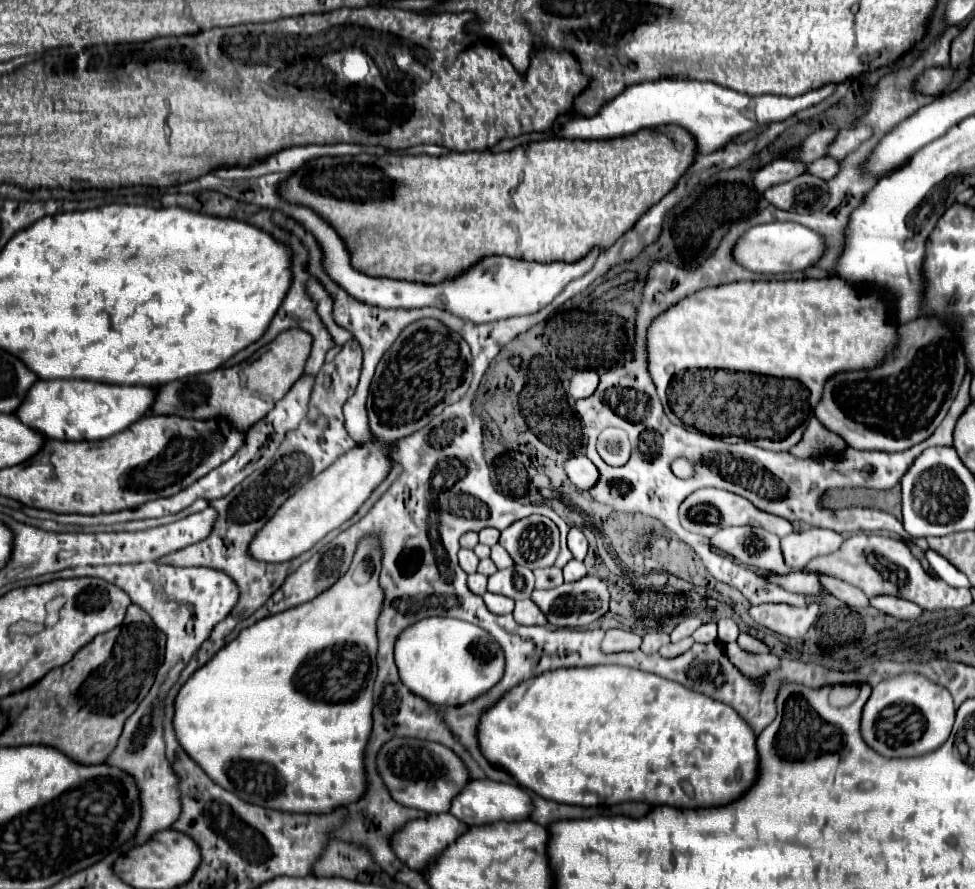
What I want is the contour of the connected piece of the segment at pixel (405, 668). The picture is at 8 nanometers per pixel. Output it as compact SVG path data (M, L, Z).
M424 618L404 634L400 634L396 648L396 666L400 680L430 704L462 706L486 694L504 674L504 652L500 644L480 626L456 618Z

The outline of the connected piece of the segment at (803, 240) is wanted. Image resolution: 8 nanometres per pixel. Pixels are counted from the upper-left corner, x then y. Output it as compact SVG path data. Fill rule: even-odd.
M770 222L750 228L734 248L734 258L752 272L780 274L780 272L798 272L814 266L826 254L826 242L820 234L798 222Z

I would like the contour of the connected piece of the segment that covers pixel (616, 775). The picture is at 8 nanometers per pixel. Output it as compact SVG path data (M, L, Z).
M592 666L592 668L558 668L536 678L530 678L510 692L506 692L482 718L478 730L478 742L482 746L484 756L494 766L504 768L512 774L520 786L536 792L542 798L562 802L562 804L576 804L576 806L612 806L620 802L648 802L650 806L672 806L672 808L718 808L728 802L736 802L742 794L754 786L758 780L758 750L756 750L756 736L752 728L736 716L736 710L728 704L712 700L700 692L692 692L678 682L660 678L650 672L624 668L624 666Z

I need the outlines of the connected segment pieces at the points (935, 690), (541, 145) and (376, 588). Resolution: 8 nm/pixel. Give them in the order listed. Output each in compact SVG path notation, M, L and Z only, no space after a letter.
M904 672L882 680L862 710L860 732L864 742L886 758L922 756L940 748L952 730L956 706L948 690L922 674Z
M658 126L650 130L640 130L638 134L610 138L610 140L566 140L566 138L550 138L542 142L530 142L526 146L518 146L510 152L450 152L442 156L372 156L372 154L358 154L358 156L342 156L342 158L318 158L314 162L308 162L302 170L292 174L282 184L282 196L288 202L304 204L314 208L318 214L322 214L338 234L346 240L348 248L352 250L352 266L368 276L384 276L394 280L412 280L412 282L424 282L424 284L436 284L442 280L452 280L460 274L464 274L468 268L472 268L480 258L484 256L510 256L520 260L532 260L532 262L578 262L588 254L592 248L606 250L616 242L624 232L628 232L640 214L644 210L652 208L656 202L660 202L670 190L674 190L680 176L692 166L692 134L684 130L682 126Z
M364 540L356 558L352 560L348 572L340 576L328 590L312 598L312 602L304 602L294 606L292 610L284 610L284 614L268 616L256 622L252 628L246 628L226 644L208 664L192 674L192 678L182 686L174 704L174 730L180 746L196 760L204 772L228 792L234 792L238 798L250 804L266 806L272 810L296 812L296 814L330 814L332 810L356 802L362 798L366 782L366 766L364 766L364 750L368 744L368 734L372 730L372 686L376 680L376 652L378 652L378 636L376 636L376 620L380 616L380 606L384 600L384 592L378 584L380 574L380 548L378 540Z

